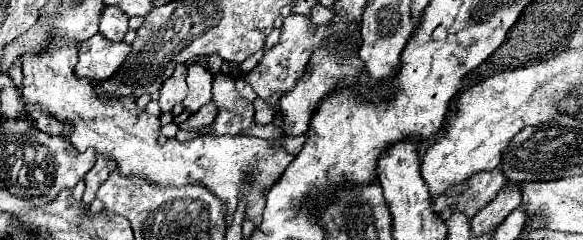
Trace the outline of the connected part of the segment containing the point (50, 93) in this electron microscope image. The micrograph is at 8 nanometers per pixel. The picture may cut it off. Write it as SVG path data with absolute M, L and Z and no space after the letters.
M69 42L57 48L47 48L45 52L23 54L25 80L21 96L31 104L39 104L47 114L53 114L55 118L71 124L73 132L67 138L79 152L95 148L97 154L109 154L117 162L121 174L135 174L147 178L149 182L171 186L199 182L227 204L227 222L231 222L231 214L237 208L239 188L249 178L251 190L247 194L245 216L253 218L255 224L261 222L261 212L265 206L263 192L277 182L277 178L285 172L295 156L291 156L285 148L275 150L267 140L241 134L219 138L203 136L187 144L181 144L173 138L165 144L157 144L161 128L159 104L149 102L145 110L139 110L135 100L101 98L89 80L75 78L73 74L77 48L77 42Z

